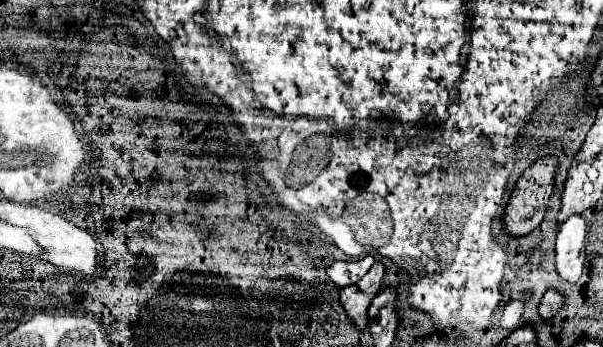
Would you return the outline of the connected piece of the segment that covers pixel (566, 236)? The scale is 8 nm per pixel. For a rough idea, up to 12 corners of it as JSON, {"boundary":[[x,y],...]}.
{"boundary":[[572,214],[556,236],[558,274],[576,282],[584,268],[586,218]]}

